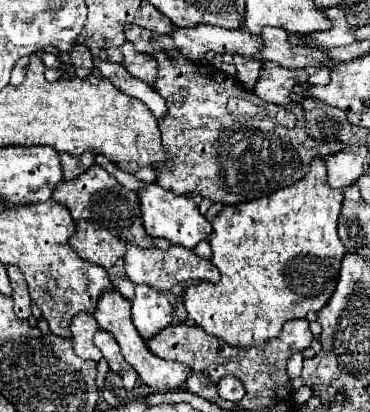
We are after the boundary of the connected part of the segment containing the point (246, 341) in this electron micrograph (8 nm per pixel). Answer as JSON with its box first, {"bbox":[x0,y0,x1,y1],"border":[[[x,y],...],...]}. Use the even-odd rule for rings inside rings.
{"bbox":[184,158,346,348],"border":[[[314,158],[306,178],[298,180],[296,184],[252,202],[224,206],[222,212],[212,220],[214,232],[208,238],[212,246],[212,264],[216,264],[222,276],[216,284],[202,282],[186,288],[184,308],[188,318],[208,334],[214,334],[228,344],[252,348],[278,338],[284,322],[292,318],[306,318],[310,310],[320,310],[336,288],[340,260],[346,254],[336,230],[342,198],[342,190],[334,190],[326,182],[324,160]]]}

